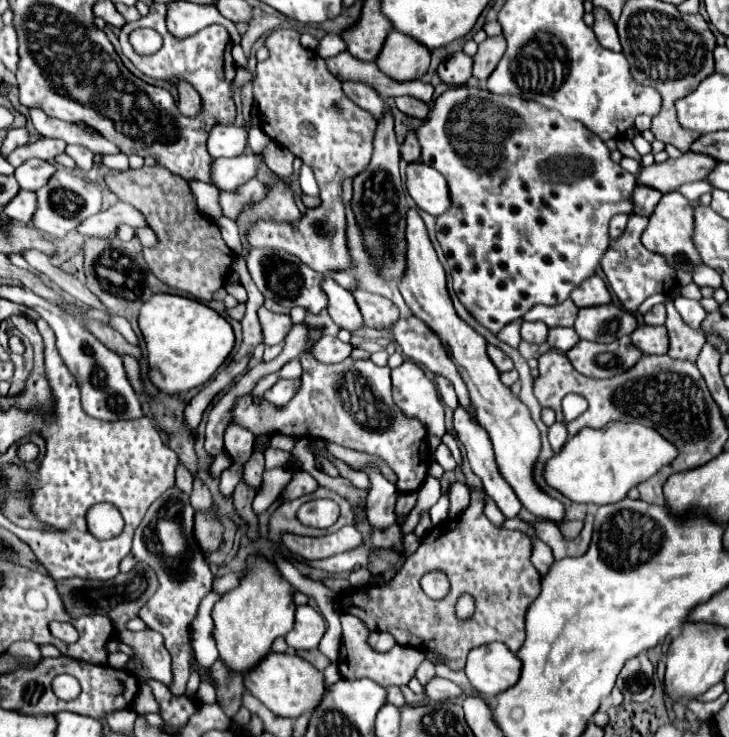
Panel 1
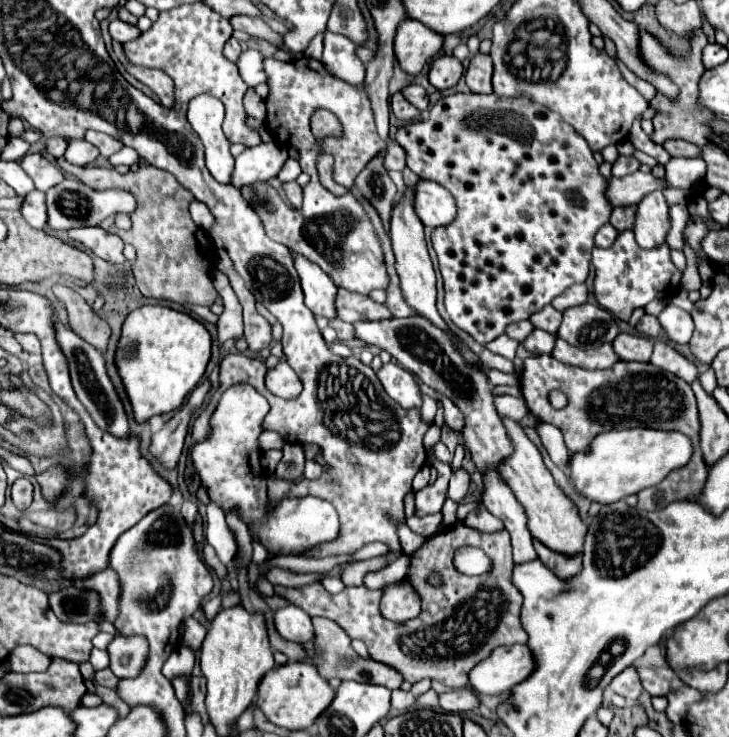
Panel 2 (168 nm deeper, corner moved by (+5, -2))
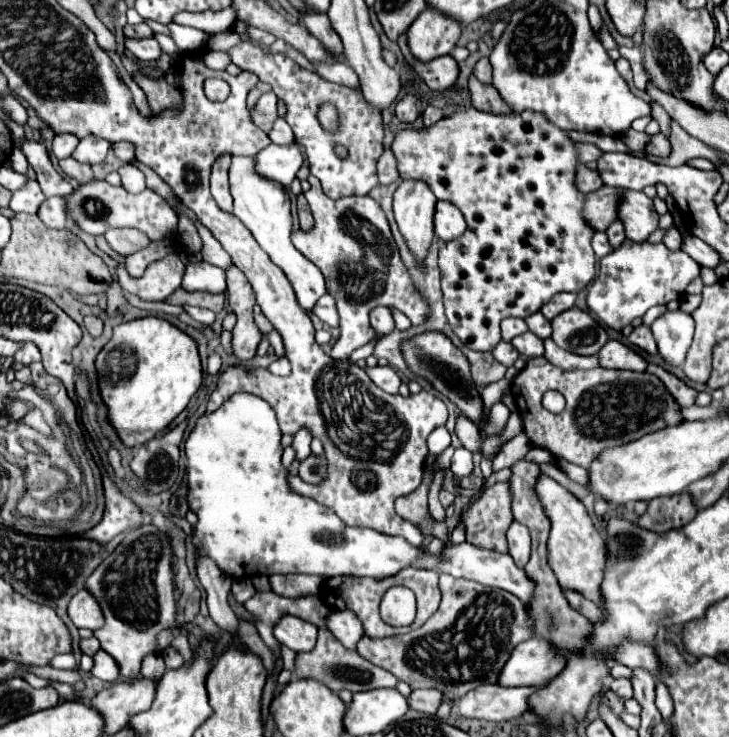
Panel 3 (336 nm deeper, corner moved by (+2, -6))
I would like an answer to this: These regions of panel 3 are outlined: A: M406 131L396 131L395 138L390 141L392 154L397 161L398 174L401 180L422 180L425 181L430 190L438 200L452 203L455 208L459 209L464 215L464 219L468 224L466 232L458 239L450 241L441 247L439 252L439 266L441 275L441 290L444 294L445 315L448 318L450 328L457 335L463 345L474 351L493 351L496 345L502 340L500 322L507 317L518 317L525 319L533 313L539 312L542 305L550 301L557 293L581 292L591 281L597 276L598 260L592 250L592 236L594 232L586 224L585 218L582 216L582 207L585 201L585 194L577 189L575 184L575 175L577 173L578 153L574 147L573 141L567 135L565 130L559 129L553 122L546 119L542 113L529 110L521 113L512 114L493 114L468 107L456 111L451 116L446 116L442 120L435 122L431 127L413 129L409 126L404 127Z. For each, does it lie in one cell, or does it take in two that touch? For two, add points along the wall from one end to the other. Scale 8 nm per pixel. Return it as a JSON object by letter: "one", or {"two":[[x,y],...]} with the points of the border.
{"A":"one"}

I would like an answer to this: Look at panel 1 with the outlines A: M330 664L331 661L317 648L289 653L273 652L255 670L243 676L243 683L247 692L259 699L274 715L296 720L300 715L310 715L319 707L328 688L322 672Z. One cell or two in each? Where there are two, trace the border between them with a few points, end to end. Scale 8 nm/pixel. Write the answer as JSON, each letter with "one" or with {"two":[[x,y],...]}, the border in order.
{"A":{"two":[[294,652],[310,661],[321,672]]}}

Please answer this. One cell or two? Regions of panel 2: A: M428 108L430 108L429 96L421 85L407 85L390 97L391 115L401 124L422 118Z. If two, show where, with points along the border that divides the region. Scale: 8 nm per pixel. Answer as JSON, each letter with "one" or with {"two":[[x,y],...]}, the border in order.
{"A":{"two":[[398,93],[411,103],[423,112]]}}

